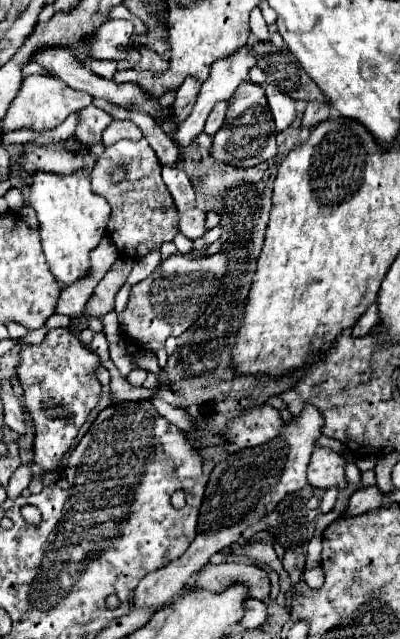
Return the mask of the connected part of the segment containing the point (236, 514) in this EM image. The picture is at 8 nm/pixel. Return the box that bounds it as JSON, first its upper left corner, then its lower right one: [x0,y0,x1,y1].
[134,404,322,606]

